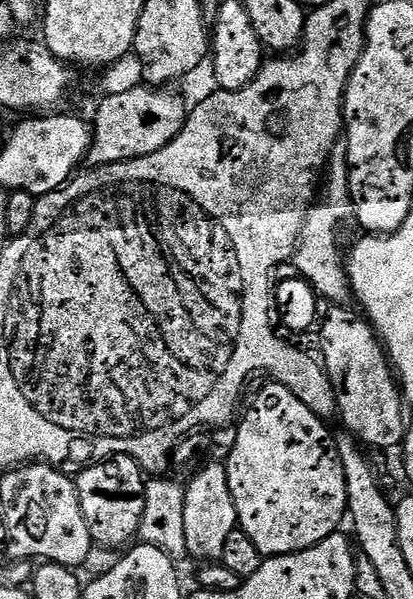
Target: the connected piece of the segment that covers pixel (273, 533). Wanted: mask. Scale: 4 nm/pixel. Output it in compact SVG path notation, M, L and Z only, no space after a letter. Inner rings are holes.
M269 383L254 397L254 402L250 405L250 410L246 414L243 412L242 426L238 429L238 434L234 437L234 446L230 449L230 458L224 461L226 466L226 474L228 475L228 487L232 491L232 499L236 503L236 515L238 516L238 528L243 529L248 535L248 539L252 539L252 543L256 543L256 547L260 547L263 558L279 557L285 553L299 553L308 547L312 547L316 543L320 543L324 539L328 539L328 535L339 532L338 525L347 516L346 508L346 476L344 475L344 467L342 460L338 454L338 447L335 438L330 438L327 422L321 421L312 411L308 411L308 407L304 407L304 403L300 403L300 399L296 399L296 395L292 395L292 391L288 391L288 387L277 383Z

